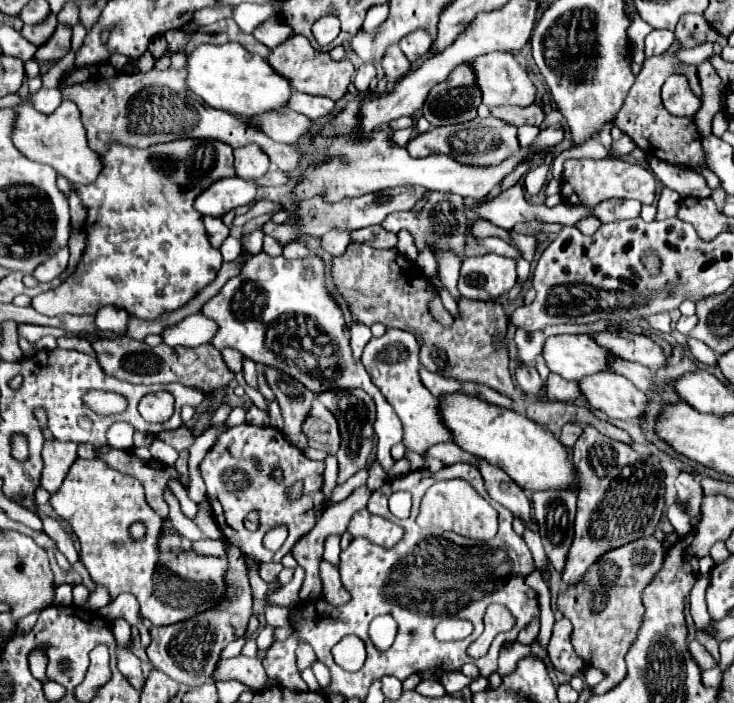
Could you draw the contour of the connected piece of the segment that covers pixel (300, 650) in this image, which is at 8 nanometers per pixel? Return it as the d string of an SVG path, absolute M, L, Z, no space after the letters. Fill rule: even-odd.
M299 643L299 647L297 647L297 663L299 663L299 671L303 671L305 667L309 667L311 661L315 661L313 649L309 647L309 643Z

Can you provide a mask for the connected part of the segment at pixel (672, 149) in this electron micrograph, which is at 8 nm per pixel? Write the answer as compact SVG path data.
M673 43L673 47L667 53L645 59L641 71L635 77L635 85L631 87L631 91L625 99L625 105L616 115L614 125L619 127L625 135L629 135L635 141L635 145L639 149L643 149L647 155L653 155L653 157L667 161L671 165L679 165L679 167L687 167L687 169L699 169L699 167L707 167L707 165L705 165L705 151L701 147L701 135L699 135L699 129L695 125L695 117L675 117L661 103L661 85L665 83L667 71L671 73L671 69L689 77L691 90L694 90L695 95L701 97L701 85L699 85L696 66L675 65L673 67L671 65L667 69L667 63L679 63L675 59L675 53L679 49L681 47L677 43Z

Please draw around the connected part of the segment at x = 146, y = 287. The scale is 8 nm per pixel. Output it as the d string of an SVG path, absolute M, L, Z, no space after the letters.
M181 139L181 141L173 141L173 143L163 143L163 145L153 145L149 149L133 149L133 147L125 147L121 143L113 143L109 147L107 153L101 155L105 167L101 171L101 175L97 177L95 183L91 185L75 185L77 187L77 193L83 201L83 205L87 207L89 215L87 215L87 221L85 221L85 229L87 229L87 247L85 247L85 253L81 257L81 263L77 265L75 273L71 277L65 279L65 283L61 283L59 287L55 287L53 291L47 291L47 293L41 293L37 297L33 297L33 307L43 313L43 315L63 315L63 313L71 313L71 315L95 315L101 307L105 305L115 305L119 309L125 309L129 315L137 317L137 319L145 319L145 321L153 321L157 319L159 315L163 313L169 313L169 311L175 311L179 307L183 307L189 299L193 299L203 287L207 287L219 273L221 269L221 253L211 247L211 243L207 241L207 235L205 235L205 227L203 227L203 215L197 213L193 209L193 201L197 199L197 195L201 191L205 191L213 181L217 179L223 179L223 177L233 177L235 175L235 169L233 169L233 149L221 141L209 141L209 139Z

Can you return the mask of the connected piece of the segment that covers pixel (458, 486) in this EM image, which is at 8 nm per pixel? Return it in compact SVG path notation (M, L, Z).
M461 479L441 481L429 487L429 491L425 493L419 507L417 523L421 527L439 527L445 531L459 533L463 537L487 541L487 539L493 539L497 533L497 511L481 495L477 495L477 491L469 483Z

